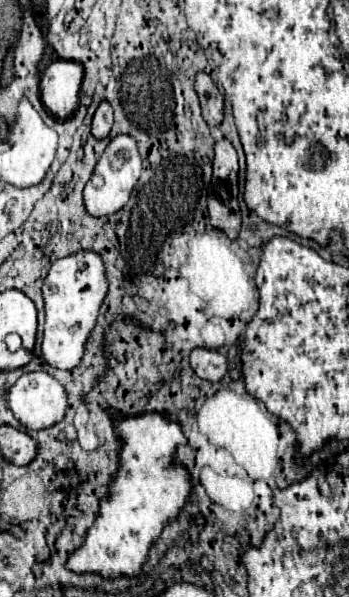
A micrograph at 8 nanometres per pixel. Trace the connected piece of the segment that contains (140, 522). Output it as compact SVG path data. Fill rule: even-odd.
M144 413L128 419L114 419L124 447L120 453L120 469L112 481L110 497L102 499L100 515L92 529L86 533L86 541L74 557L66 563L76 573L100 573L104 577L140 575L142 565L148 559L148 549L162 533L166 521L180 513L180 507L190 493L190 475L182 465L172 461L174 449L186 443L180 425L168 421L160 413Z

